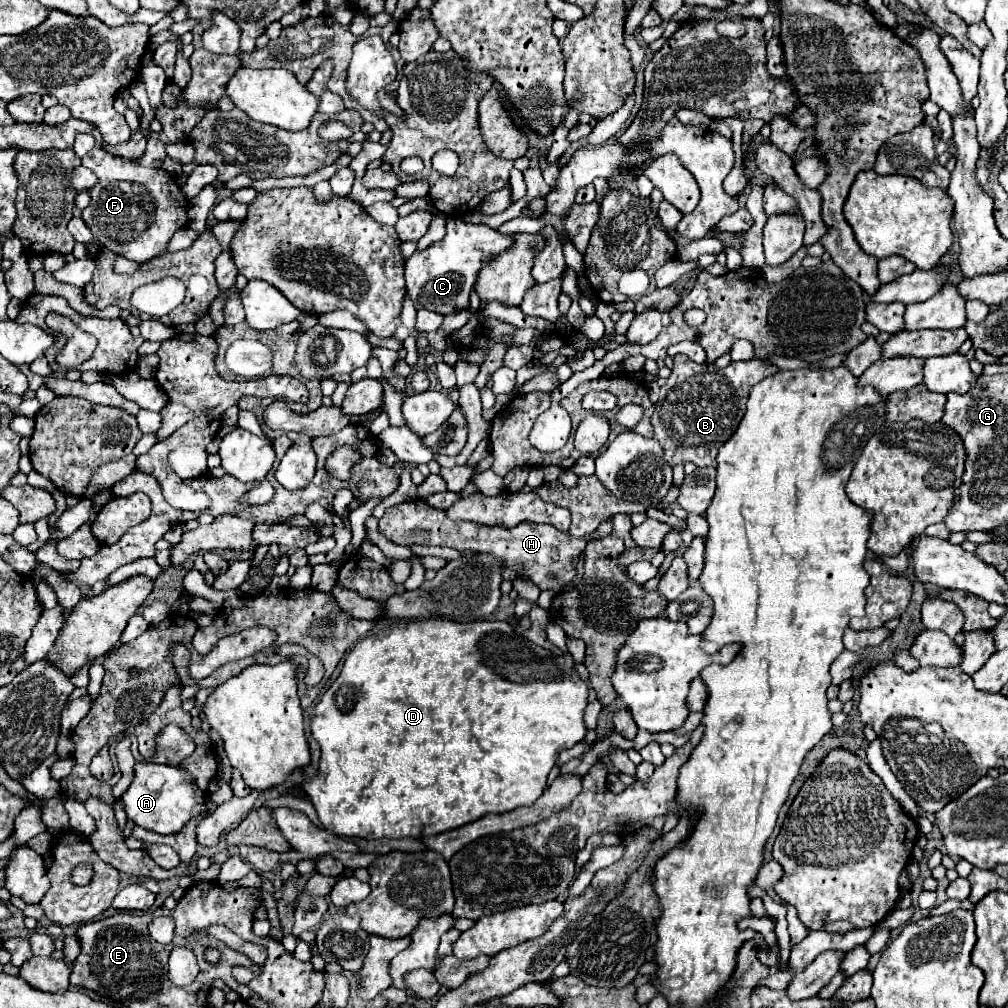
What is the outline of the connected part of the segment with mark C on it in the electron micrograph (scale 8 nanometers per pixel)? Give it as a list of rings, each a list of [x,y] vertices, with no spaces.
[[[448,217],[446,237],[430,245],[426,251],[416,251],[406,261],[406,289],[416,309],[428,309],[440,315],[454,315],[468,309],[470,291],[478,281],[478,273],[492,257],[514,247],[514,233],[500,233],[488,225],[466,223],[462,217]]]

